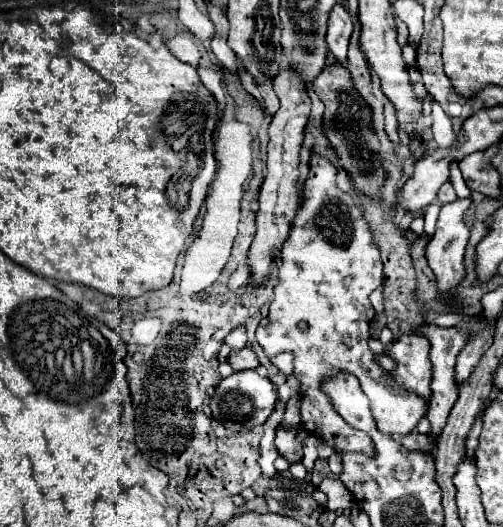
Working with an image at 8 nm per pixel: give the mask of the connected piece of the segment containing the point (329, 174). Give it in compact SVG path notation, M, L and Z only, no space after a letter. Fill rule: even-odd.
M312 154L308 160L308 176L304 180L302 202L300 208L292 220L290 234L286 242L282 244L282 264L278 268L278 284L274 286L274 302L270 304L268 326L260 326L256 330L256 340L264 348L266 356L276 356L280 352L292 352L294 354L294 374L300 376L300 394L302 394L302 426L318 436L322 442L332 446L338 454L346 452L366 452L372 456L372 440L366 432L350 428L346 422L342 422L340 414L334 410L330 398L320 390L324 376L334 376L338 372L354 374L360 380L360 386L364 394L370 400L372 416L376 426L382 434L388 436L410 434L422 416L426 416L426 400L420 396L414 396L412 392L406 392L402 386L394 384L392 376L376 362L374 352L368 346L370 340L370 324L374 320L374 308L370 304L370 294L382 284L384 272L382 272L382 260L380 252L372 240L368 222L364 218L364 212L360 208L360 202L354 194L348 194L336 186L336 174L338 166L332 164L328 158ZM298 322L306 322L308 328L300 330Z

